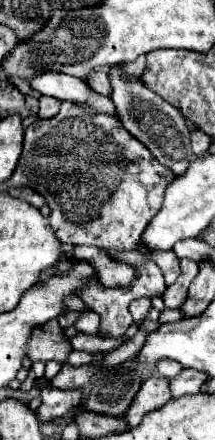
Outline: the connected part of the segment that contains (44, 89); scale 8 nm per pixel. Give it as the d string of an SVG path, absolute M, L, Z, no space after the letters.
M39 74L37 78L31 80L31 88L57 100L69 100L75 104L79 102L85 104L87 108L93 108L95 112L115 116L113 100L89 90L87 82L81 78L73 78L67 74Z

